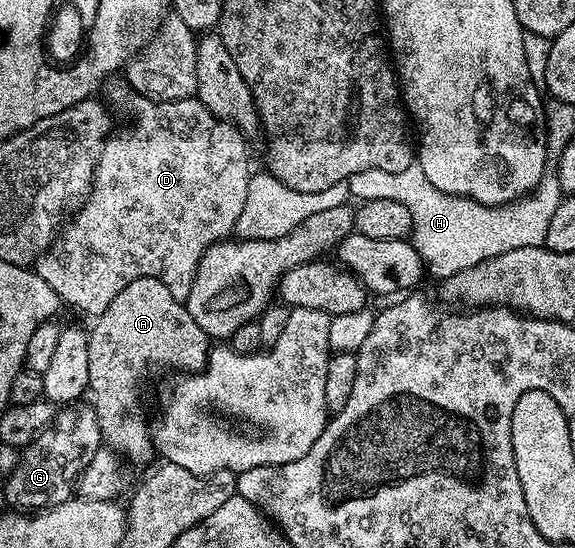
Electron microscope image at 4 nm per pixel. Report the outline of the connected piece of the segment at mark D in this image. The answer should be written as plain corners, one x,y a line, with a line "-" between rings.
126,81
112,82
108,83
108,105
118,106
129,117
129,127
122,134
114,133
105,139
89,197
64,223
59,245
50,246
35,263
37,274
55,288
66,307
74,306
79,313
90,316
107,312
107,304
111,304
131,280
140,278
154,278
167,284
171,296
185,303
205,249
233,234
251,177
246,135
232,122
216,118
198,98
152,102
136,94

